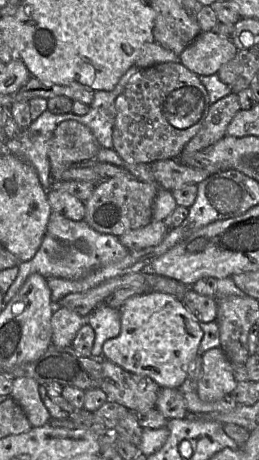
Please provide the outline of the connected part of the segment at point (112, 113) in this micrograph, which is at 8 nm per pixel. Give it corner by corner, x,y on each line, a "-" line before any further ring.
132,66
120,78
113,90
95,91
88,113
84,115
67,113
67,117
64,119
56,120
55,128
62,121
75,120
92,131
101,147
112,149
112,133
116,117
115,100
124,91
130,79
139,71
140,68

